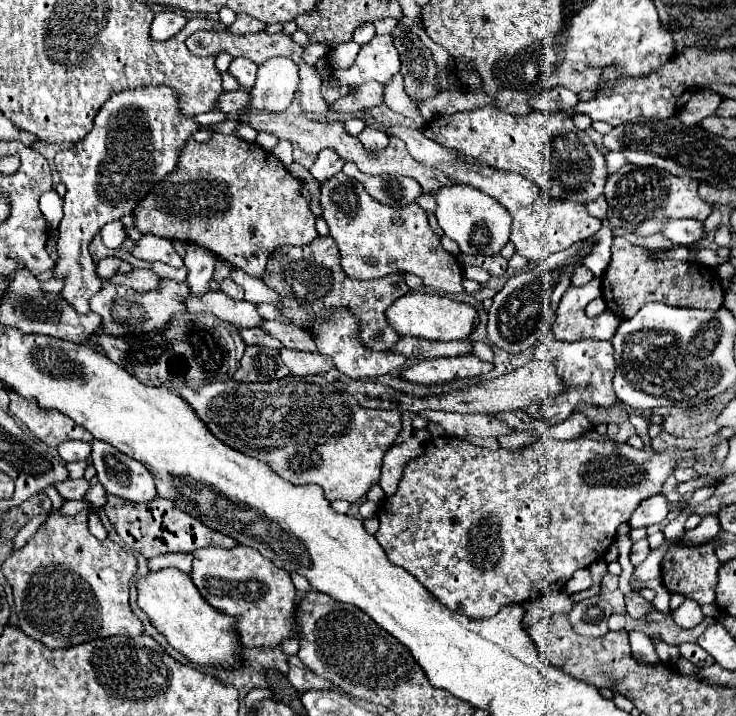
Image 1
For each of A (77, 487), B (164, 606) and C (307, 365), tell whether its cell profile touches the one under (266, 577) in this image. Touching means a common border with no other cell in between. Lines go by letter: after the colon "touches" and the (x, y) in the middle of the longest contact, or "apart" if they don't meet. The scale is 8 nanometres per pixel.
A: apart
B: touches (216, 610)
C: apart

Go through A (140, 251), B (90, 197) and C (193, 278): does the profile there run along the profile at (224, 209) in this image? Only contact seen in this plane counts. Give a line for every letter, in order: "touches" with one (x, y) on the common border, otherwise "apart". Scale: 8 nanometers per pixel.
A: touches (158, 236)
B: touches (161, 178)
C: touches (204, 249)

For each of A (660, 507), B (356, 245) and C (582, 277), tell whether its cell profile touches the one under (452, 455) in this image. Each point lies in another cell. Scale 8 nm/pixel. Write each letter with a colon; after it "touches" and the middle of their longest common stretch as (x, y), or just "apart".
A: touches (639, 504)
B: apart
C: apart

